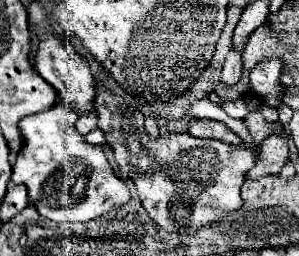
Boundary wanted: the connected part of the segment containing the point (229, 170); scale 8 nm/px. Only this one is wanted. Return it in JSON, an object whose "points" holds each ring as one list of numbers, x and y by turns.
{"points":[[97,87,99,129,115,151,121,173,137,187,141,205,149,209,149,217,161,229,171,233,197,233,201,225,217,223,225,215,241,209,241,185,247,171,255,165,249,147,229,147,217,139,197,139,189,133,171,133,167,137,149,139,143,127,143,115,135,105,127,105,129,97,113,95,105,87]]}

